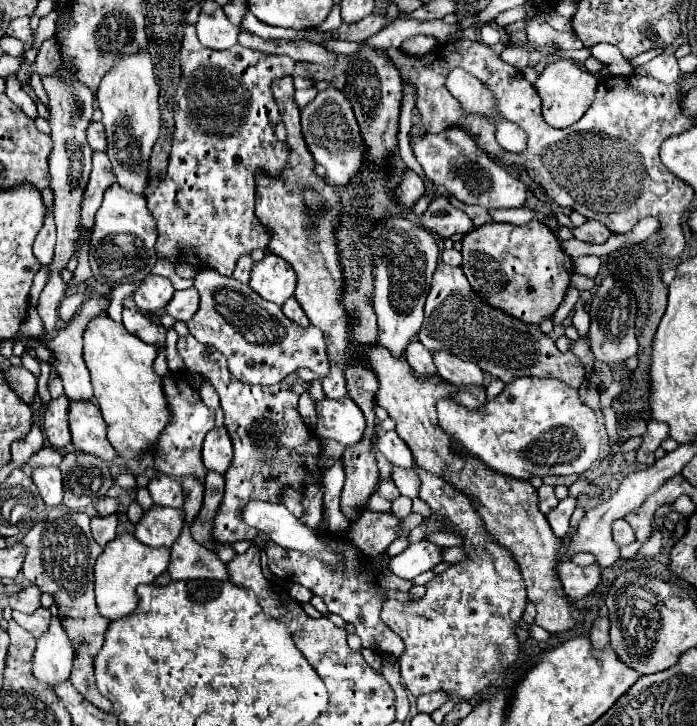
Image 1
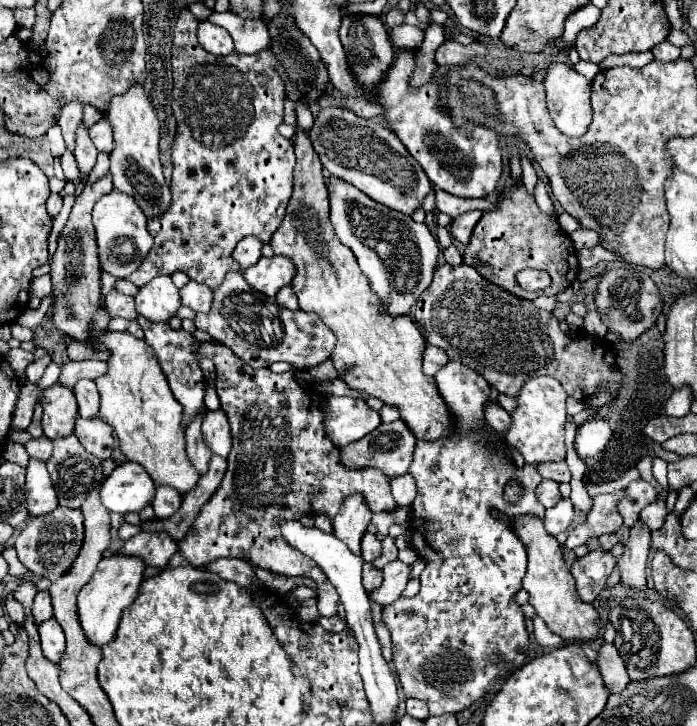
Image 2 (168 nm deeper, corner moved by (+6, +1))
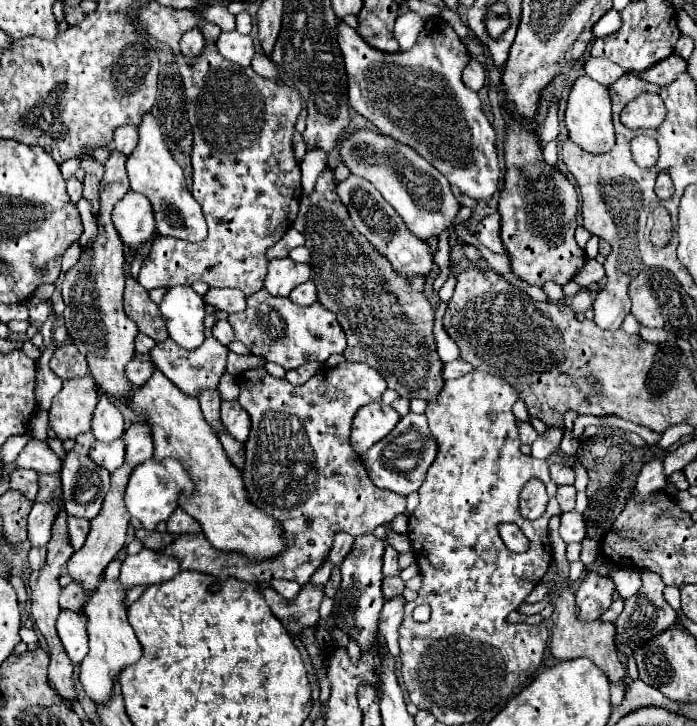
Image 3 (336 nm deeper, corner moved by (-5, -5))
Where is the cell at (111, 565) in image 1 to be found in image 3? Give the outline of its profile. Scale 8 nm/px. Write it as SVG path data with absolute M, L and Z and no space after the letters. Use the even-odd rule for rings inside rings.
M102 581L96 589L96 595L88 601L84 611L88 613L88 635L90 635L90 653L80 663L80 683L86 695L96 703L104 705L112 697L112 689L120 671L142 657L142 645L134 635L126 619L126 607L122 603L126 591L118 581Z

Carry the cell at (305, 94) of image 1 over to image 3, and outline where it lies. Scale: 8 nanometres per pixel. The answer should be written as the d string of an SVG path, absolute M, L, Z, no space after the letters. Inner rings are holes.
M312 149L312 151L306 151L306 157L300 165L302 169L302 193L304 195L310 195L314 185L316 185L316 179L318 175L328 167L328 159L326 159L326 153L320 151L320 149Z

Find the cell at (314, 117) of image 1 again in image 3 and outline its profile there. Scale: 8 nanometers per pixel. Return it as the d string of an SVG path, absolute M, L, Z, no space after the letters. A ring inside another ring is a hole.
M360 129L348 139L340 141L340 157L342 163L348 165L350 173L368 179L382 193L382 197L404 219L408 231L422 241L440 237L440 233L454 229L460 203L456 201L448 179L436 167L424 161L424 157L420 157L412 147L402 145L382 133Z

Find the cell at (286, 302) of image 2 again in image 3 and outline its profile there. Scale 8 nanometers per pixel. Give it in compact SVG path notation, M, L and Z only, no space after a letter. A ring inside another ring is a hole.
M306 281L302 285L298 285L292 293L290 293L290 299L296 303L296 305L312 305L318 301L316 297L316 285L314 281Z

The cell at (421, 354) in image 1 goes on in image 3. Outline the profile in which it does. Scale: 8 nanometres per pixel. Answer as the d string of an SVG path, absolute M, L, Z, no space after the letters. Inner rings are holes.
M458 359L458 361L452 361L452 363L444 363L442 367L442 377L444 379L458 379L458 377L464 377L466 373L470 373L474 367L468 365L466 361Z

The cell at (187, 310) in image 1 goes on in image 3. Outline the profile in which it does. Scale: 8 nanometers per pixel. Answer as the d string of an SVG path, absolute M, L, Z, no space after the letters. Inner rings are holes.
M210 289L204 295L204 301L228 313L240 313L246 309L246 295L240 293L240 289Z

